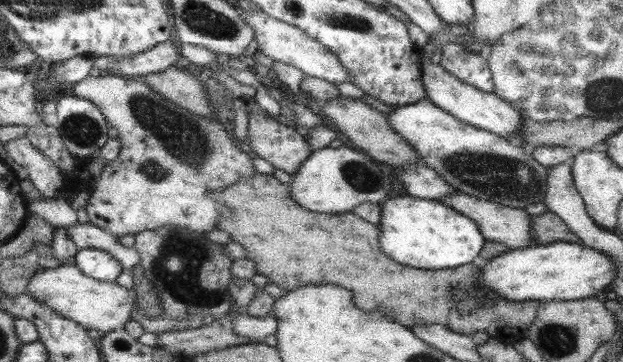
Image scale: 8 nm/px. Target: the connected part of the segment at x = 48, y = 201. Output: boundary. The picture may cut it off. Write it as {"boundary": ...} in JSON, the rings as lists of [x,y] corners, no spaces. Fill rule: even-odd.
{"boundary":[[[65,197],[43,198],[27,200],[29,215],[36,215],[44,218],[48,224],[58,227],[69,227],[77,221],[77,214],[69,206]]]}

